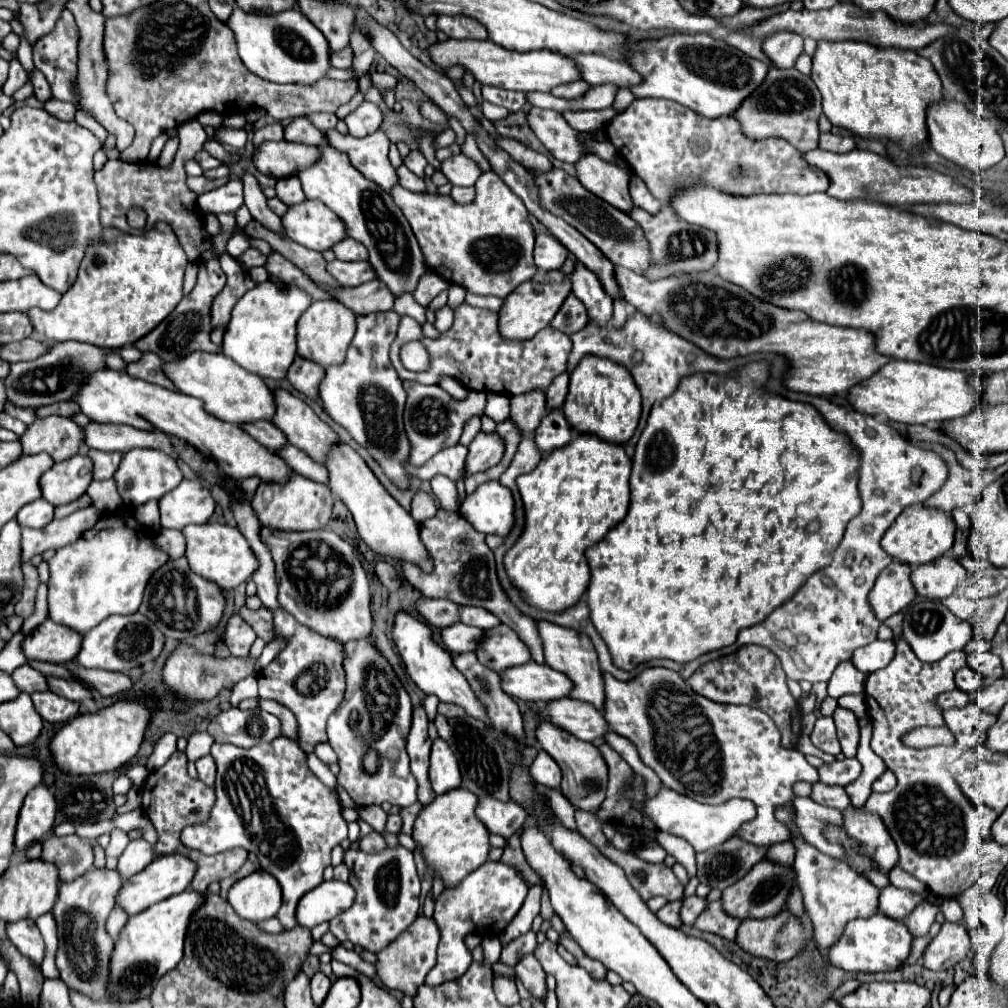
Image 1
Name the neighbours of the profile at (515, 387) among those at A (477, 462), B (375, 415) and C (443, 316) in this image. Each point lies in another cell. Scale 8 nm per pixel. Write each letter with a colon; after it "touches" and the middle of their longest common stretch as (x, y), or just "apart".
A: apart
B: touches (389, 355)
C: touches (451, 323)

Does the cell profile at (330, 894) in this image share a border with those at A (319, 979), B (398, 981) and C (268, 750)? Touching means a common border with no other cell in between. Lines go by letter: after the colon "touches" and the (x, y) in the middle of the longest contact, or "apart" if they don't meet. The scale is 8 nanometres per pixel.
A: apart
B: apart
C: touches (301, 899)

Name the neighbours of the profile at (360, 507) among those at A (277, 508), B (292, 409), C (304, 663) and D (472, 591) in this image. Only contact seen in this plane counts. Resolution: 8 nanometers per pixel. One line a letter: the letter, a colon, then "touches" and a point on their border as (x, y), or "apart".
A: touches (331, 490)
B: touches (330, 450)
C: apart
D: touches (425, 551)

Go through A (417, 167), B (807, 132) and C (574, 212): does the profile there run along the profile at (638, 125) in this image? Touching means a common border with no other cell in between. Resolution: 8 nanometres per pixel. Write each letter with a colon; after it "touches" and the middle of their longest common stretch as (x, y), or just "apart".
A: apart
B: touches (763, 138)
C: apart

